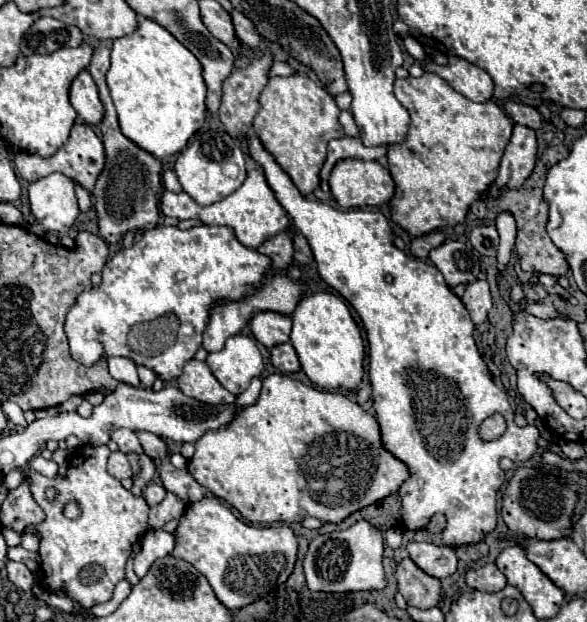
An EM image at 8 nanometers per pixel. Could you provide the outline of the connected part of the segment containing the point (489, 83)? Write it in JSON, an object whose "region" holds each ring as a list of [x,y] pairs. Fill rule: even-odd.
{"region":[[[450,56],[448,64],[444,66],[436,64],[432,58],[426,58],[424,70],[436,72],[456,92],[464,94],[474,102],[484,103],[493,97],[494,83],[489,74],[474,64],[468,64],[466,60],[458,56]]]}

